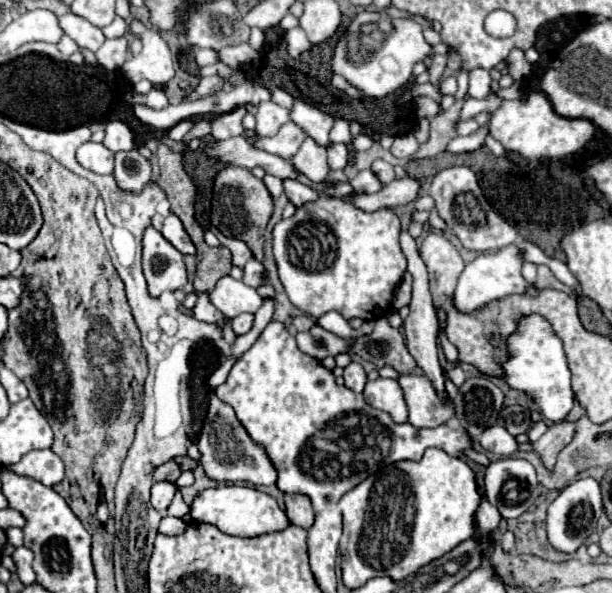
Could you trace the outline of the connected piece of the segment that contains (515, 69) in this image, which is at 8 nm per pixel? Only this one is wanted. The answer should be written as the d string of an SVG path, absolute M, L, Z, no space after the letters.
M511 49L511 55L507 57L507 69L509 69L509 75L517 81L529 77L529 73L531 73L531 65L527 63L525 53L519 49Z

